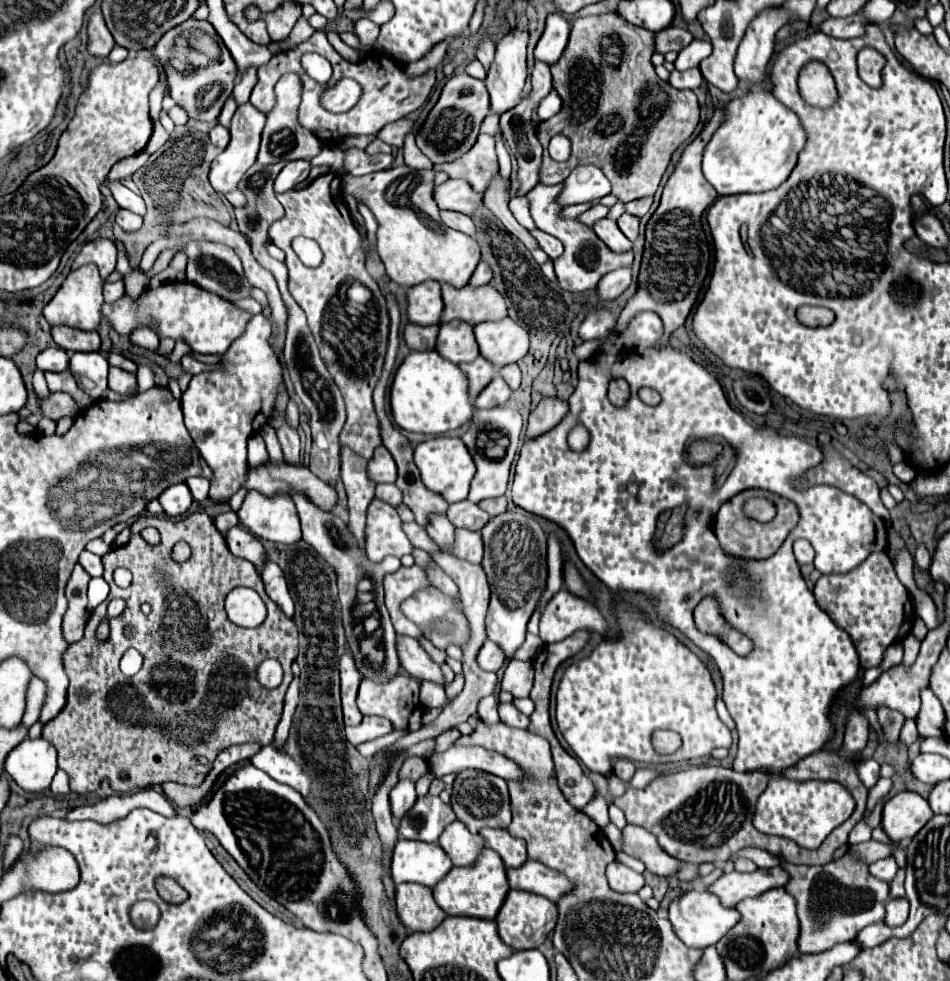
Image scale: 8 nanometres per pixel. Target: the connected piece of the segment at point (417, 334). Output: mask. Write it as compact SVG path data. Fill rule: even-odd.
M407 324L405 326L405 342L411 350L435 350L439 326L419 326Z

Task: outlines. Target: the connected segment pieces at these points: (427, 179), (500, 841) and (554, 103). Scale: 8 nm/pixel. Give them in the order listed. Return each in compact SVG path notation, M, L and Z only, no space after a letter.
M409 166L389 168L361 178L353 178L349 174L341 178L343 190L347 194L357 194L357 198L361 198L379 220L377 252L385 264L387 276L405 288L417 286L425 280L447 282L461 288L469 282L479 262L479 246L471 236L439 224L437 228L429 228L417 218L419 210L413 206L411 194L413 190L435 190L433 178L433 170L413 170Z
M483 828L479 834L485 838L487 846L503 858L507 868L519 868L525 864L527 860L525 840L511 836L507 830L501 828Z
M551 90L549 96L545 96L541 100L536 113L540 121L545 121L551 118L551 116L555 116L559 110L561 110L561 98L559 98L559 94L555 90Z

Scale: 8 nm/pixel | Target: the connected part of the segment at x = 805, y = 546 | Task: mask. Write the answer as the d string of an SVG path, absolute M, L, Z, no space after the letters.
M797 540L793 544L793 550L795 550L795 558L797 558L799 564L811 564L813 558L815 558L813 546L807 540Z

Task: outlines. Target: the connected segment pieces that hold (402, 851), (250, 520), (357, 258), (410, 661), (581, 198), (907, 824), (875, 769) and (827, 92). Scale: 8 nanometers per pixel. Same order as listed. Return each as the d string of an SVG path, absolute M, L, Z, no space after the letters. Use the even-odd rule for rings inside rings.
M399 840L391 858L391 876L395 884L417 882L433 888L453 868L451 858L439 844L417 840Z
M249 490L237 516L243 526L269 542L293 544L301 538L297 510L285 492L265 496L257 490Z
M329 172L311 181L303 190L277 194L277 200L285 208L285 216L271 224L269 238L287 254L285 264L289 268L289 294L307 314L307 322L319 346L321 358L341 394L345 394L347 422L341 430L339 446L361 454L365 460L371 460L373 450L383 444L381 426L373 406L373 390L381 378L385 362L389 312L381 288L365 268L363 238L357 232L347 206L340 202L343 194L333 192L341 192L341 182L335 173ZM295 236L313 238L321 246L321 266L307 268L301 264L301 260L291 250L291 238ZM351 282L361 282L363 286L367 286L373 292L371 302L367 302L365 306L351 306L345 296L345 290Z
M401 636L397 640L397 650L399 650L399 660L401 666L417 680L431 680L439 686L445 686L443 672L437 662L431 660L431 656L421 648L421 644L411 638L411 636Z
M577 166L563 182L563 186L565 186L565 192L561 194L563 206L597 202L611 192L611 184L603 176L603 172L595 166Z
M899 792L883 808L881 828L887 832L891 842L911 840L929 820L933 810L929 802L917 792Z
M859 760L859 766L857 766L859 774L861 774L861 780L865 782L867 788L873 788L879 780L879 764L875 760Z
M809 62L799 74L799 94L815 108L831 108L837 102L837 88L829 68L823 62Z

